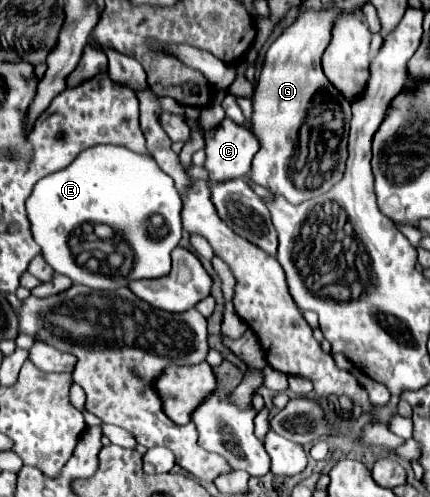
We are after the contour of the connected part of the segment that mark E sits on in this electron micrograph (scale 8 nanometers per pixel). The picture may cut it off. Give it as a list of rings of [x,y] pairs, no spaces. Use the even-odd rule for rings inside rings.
[[[97,144],[83,150],[67,168],[39,180],[27,198],[31,232],[51,268],[69,276],[75,284],[99,290],[115,290],[127,286],[131,280],[167,276],[171,272],[171,252],[179,244],[183,232],[181,208],[183,202],[175,192],[173,178],[165,174],[151,156],[111,144]],[[97,224],[111,226],[113,236],[97,238]]]

